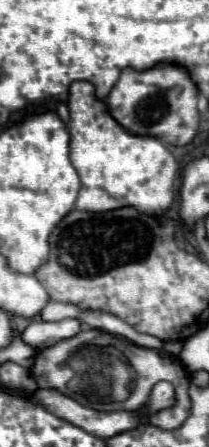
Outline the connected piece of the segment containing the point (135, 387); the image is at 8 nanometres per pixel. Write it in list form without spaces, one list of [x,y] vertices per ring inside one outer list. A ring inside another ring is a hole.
[[[82,330],[76,336],[72,336],[72,340],[60,340],[50,348],[40,350],[34,358],[30,372],[40,388],[56,388],[62,394],[80,402],[82,406],[102,412],[118,412],[118,410],[136,412],[148,402],[152,386],[160,380],[168,380],[176,388],[176,404],[172,408],[162,410],[160,420],[142,420],[142,422],[148,422],[164,430],[174,430],[180,428],[190,414],[190,396],[188,396],[190,380],[176,356],[164,356],[158,350],[136,346],[120,336],[102,330]],[[114,354],[122,354],[124,358],[114,360]],[[120,362],[132,366],[134,370],[132,376],[124,372],[120,374],[120,370],[116,370],[116,364]]]

